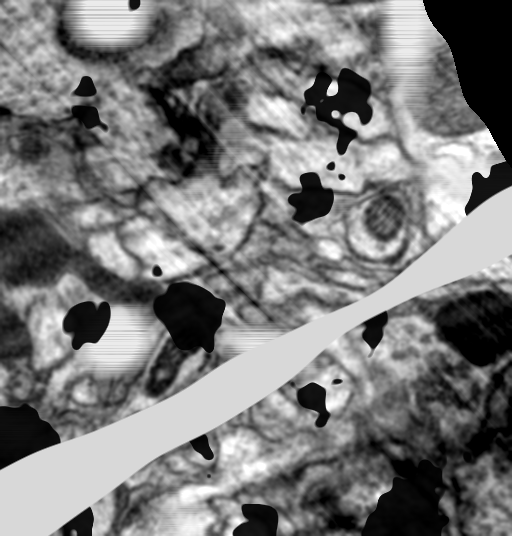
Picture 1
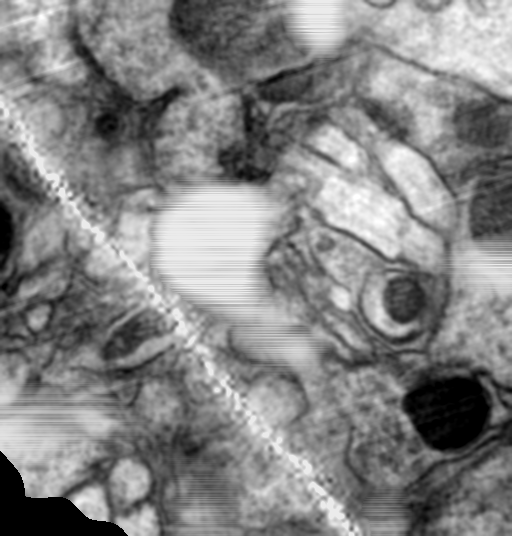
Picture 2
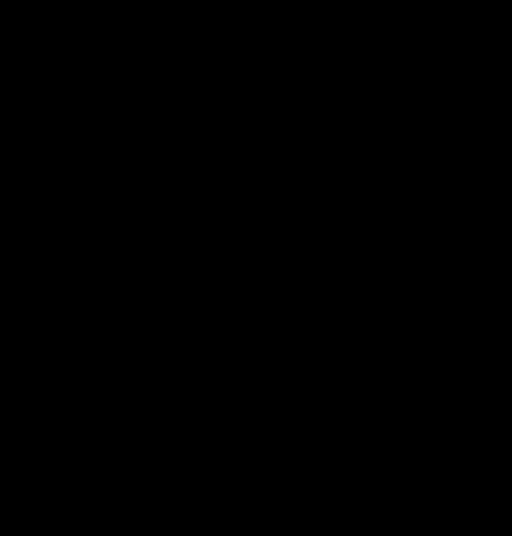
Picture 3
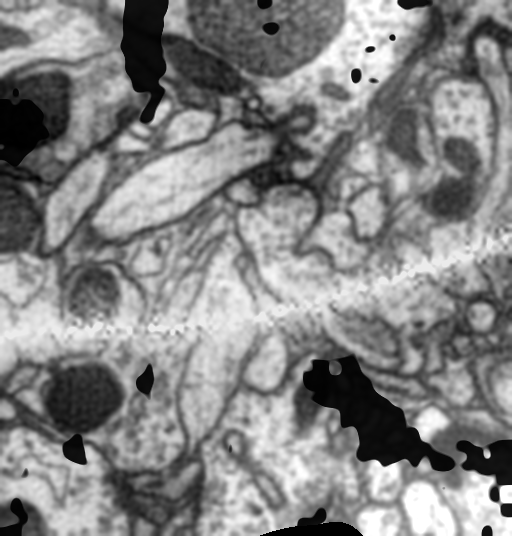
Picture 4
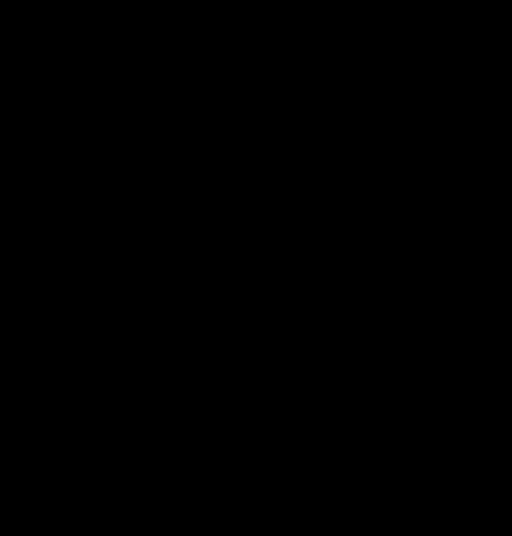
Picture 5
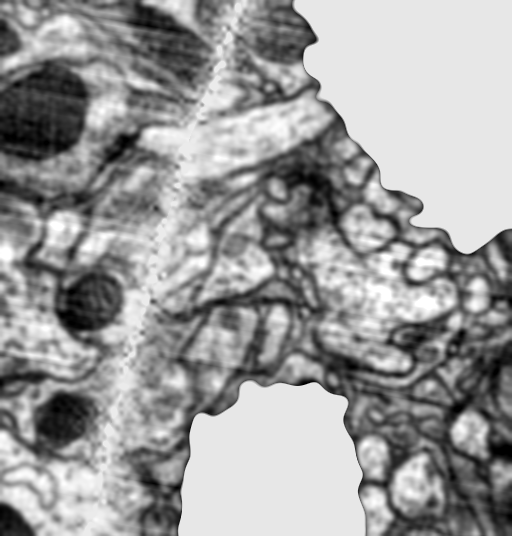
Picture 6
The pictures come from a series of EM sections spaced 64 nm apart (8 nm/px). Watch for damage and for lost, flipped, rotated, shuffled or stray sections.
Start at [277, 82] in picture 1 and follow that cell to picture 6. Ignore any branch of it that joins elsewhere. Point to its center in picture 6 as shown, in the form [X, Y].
[63, 226]

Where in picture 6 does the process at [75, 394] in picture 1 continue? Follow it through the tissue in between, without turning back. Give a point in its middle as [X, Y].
[477, 298]

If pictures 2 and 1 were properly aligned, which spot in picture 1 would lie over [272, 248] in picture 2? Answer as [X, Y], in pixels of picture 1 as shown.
[249, 232]

